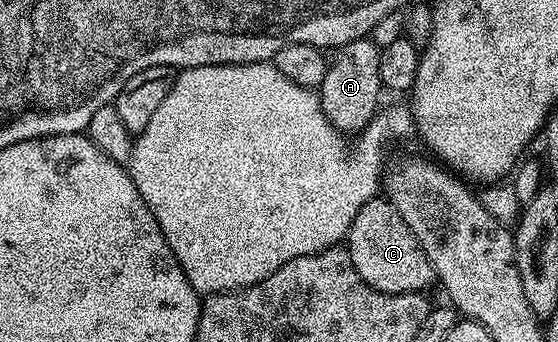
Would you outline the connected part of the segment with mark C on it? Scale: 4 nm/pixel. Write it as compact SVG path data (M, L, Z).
M376 197L361 205L361 213L353 217L353 225L345 240L357 273L373 289L390 295L404 295L414 291L423 293L430 283L436 282L435 271L429 257L421 249L413 229L401 221L401 213L386 197Z

